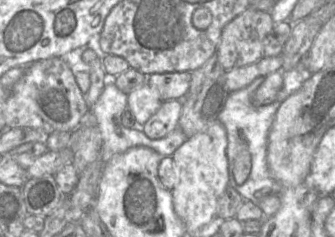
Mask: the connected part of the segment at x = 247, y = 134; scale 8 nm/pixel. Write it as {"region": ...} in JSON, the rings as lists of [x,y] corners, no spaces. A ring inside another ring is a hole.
{"region":[[[257,77],[251,84],[248,86],[232,91],[229,93],[228,98],[226,99],[225,105],[220,112],[218,116],[218,121],[224,126],[226,130],[227,135],[227,147],[226,147],[226,157],[228,160],[228,173],[229,173],[229,185],[234,188],[244,200],[252,201],[255,204],[259,204],[259,199],[255,197],[256,192],[261,192],[261,194],[266,195],[276,195],[275,191],[271,190],[271,187],[274,186],[274,183],[272,179],[268,177],[269,171],[268,171],[268,164],[267,164],[267,147],[268,147],[268,136],[270,129],[272,127],[275,115],[277,110],[279,109],[282,102],[278,101],[279,96],[282,93],[282,88],[278,93],[277,99],[268,104],[268,105],[262,105],[262,106],[255,106],[252,104],[252,97],[257,90],[257,88],[263,83],[265,77]],[[242,140],[244,140],[247,144],[248,151],[251,156],[251,171],[247,178],[247,180],[239,185],[236,183],[234,176],[233,176],[233,167],[234,167],[234,160],[236,158],[237,153],[240,151],[240,144],[242,143]]]}

